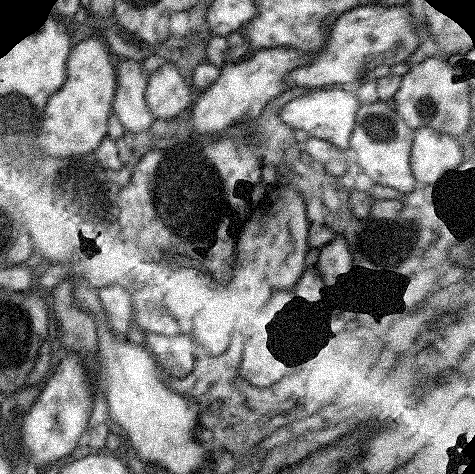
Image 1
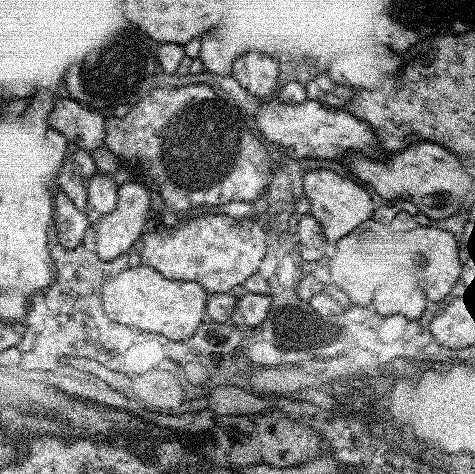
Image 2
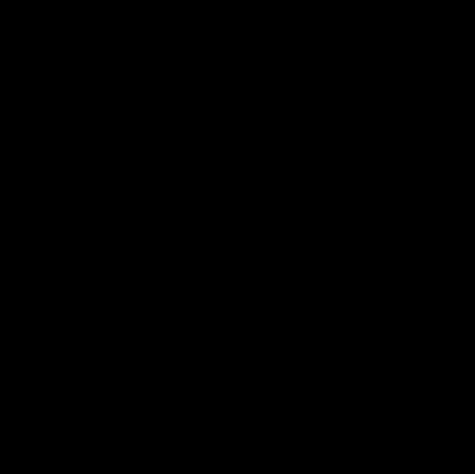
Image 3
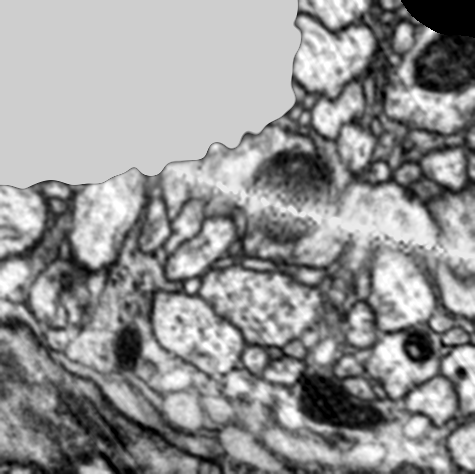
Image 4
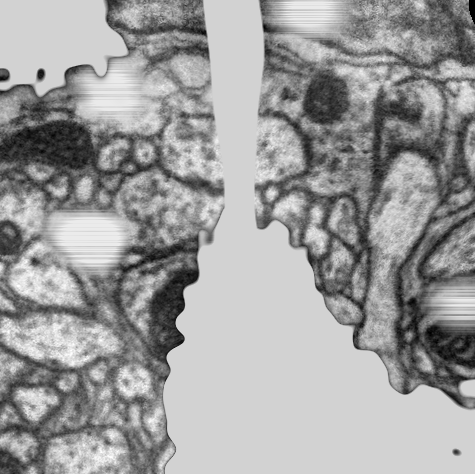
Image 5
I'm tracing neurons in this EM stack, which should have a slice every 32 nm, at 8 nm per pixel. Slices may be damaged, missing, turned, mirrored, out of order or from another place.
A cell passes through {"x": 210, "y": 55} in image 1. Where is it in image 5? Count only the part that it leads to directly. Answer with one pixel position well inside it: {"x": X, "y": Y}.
{"x": 67, "y": 382}

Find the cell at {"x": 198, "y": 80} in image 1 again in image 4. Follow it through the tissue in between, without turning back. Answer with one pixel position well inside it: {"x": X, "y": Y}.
{"x": 379, "y": 172}

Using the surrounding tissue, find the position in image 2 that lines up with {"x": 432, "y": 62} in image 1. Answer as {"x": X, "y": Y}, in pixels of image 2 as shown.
{"x": 447, "y": 237}

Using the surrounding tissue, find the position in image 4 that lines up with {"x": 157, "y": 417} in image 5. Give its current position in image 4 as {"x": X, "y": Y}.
{"x": 349, "y": 108}

